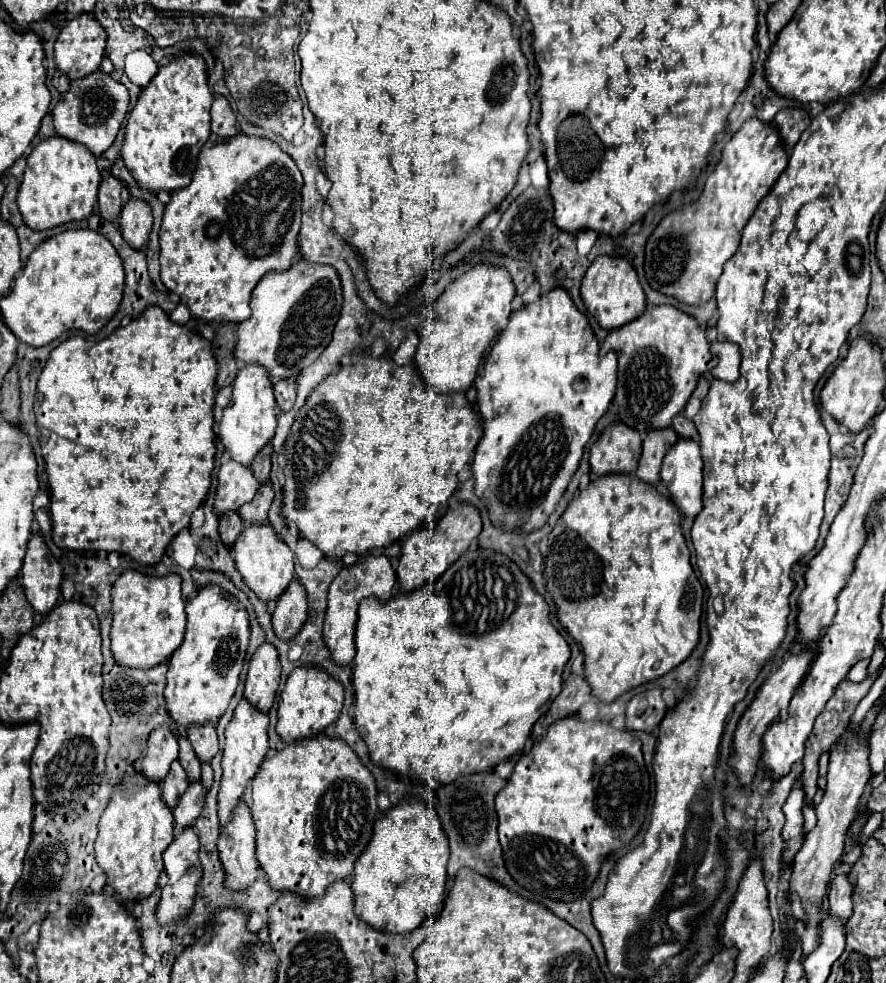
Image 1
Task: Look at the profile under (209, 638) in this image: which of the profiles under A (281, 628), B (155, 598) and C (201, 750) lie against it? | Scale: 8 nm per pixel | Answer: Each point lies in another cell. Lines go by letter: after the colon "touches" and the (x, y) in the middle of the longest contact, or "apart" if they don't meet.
A: apart
B: touches (183, 634)
C: touches (201, 726)

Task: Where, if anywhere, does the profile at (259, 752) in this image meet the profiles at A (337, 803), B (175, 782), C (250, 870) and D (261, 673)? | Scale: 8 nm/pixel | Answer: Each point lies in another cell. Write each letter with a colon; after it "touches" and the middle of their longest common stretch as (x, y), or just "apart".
A: touches (259, 769)
B: apart
C: touches (233, 814)
D: touches (253, 706)

